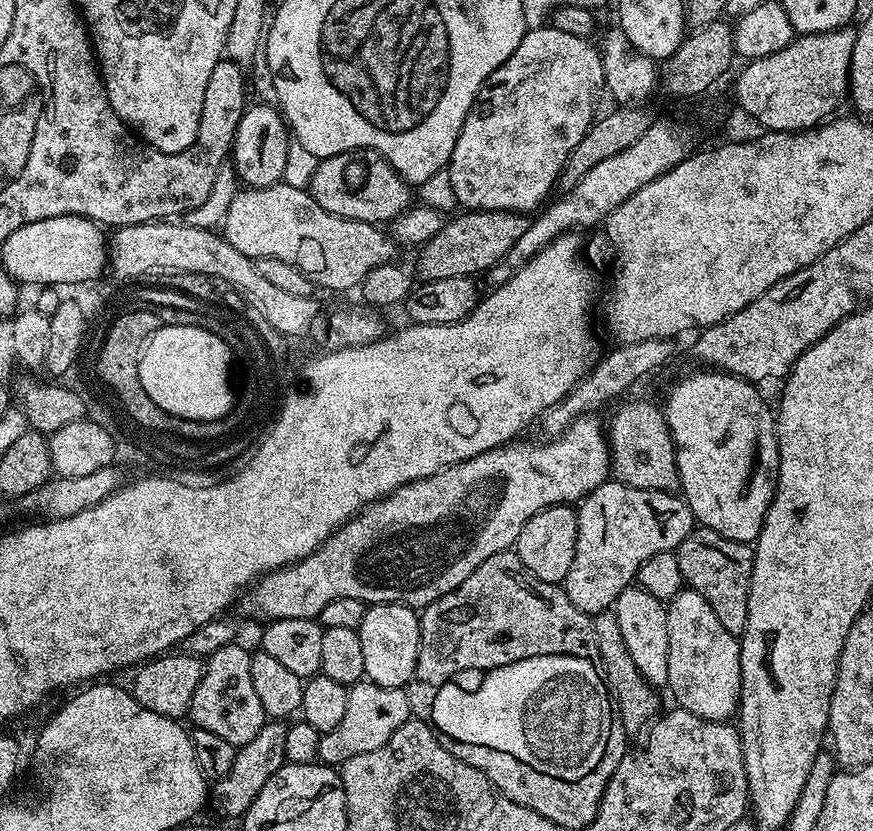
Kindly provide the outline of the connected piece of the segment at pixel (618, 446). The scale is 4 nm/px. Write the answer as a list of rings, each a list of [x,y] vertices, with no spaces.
[[[630,400],[620,405],[607,423],[606,435],[612,458],[611,471],[620,483],[655,492],[675,493],[679,489],[676,449],[668,420],[658,404],[646,400]]]

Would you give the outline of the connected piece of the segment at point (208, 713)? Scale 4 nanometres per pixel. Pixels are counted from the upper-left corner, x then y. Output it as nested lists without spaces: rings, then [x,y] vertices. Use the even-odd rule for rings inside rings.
[[[233,642],[214,650],[212,656],[207,657],[204,664],[204,673],[202,682],[198,682],[198,690],[194,690],[194,698],[190,709],[190,720],[195,727],[202,730],[210,730],[210,734],[219,734],[221,738],[226,738],[226,742],[234,745],[248,744],[258,730],[266,722],[262,702],[258,702],[258,693],[254,690],[254,681],[250,679],[250,662],[252,661],[252,652],[244,649],[240,642]]]

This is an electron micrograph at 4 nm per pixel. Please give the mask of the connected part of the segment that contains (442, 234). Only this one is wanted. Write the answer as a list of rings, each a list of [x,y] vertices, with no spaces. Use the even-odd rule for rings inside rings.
[[[461,211],[453,215],[450,222],[434,238],[430,238],[424,252],[424,280],[437,280],[443,276],[471,276],[487,273],[489,268],[506,258],[510,250],[522,238],[529,217],[523,212],[473,212]],[[453,219],[453,220],[452,220]]]

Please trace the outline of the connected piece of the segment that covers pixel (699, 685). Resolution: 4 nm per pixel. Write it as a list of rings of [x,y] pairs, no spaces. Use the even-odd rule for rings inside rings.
[[[690,587],[667,601],[666,607],[666,630],[670,634],[667,687],[676,695],[675,703],[703,720],[731,721],[740,707],[739,639],[718,622],[710,602]]]

